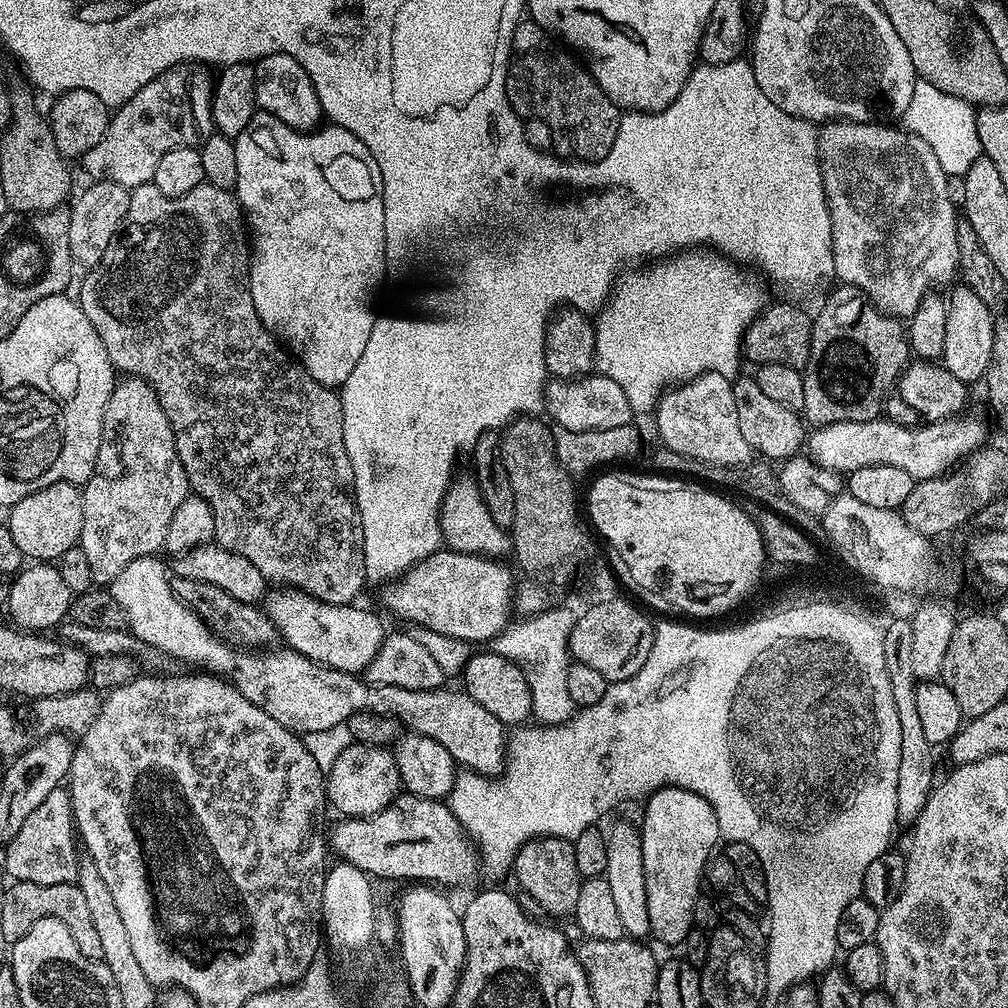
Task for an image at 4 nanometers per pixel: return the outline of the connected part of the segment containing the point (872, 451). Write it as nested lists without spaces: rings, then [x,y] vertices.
[[[968,415],[924,422],[921,428],[907,428],[885,418],[822,424],[807,433],[806,452],[818,466],[841,474],[862,470],[862,466],[898,466],[898,470],[906,470],[915,481],[943,476],[971,452],[985,447],[987,426],[978,417]]]

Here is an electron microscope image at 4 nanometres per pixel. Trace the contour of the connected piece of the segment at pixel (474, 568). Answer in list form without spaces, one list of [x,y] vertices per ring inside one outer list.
[[[441,550],[420,560],[387,588],[386,604],[398,619],[409,620],[409,625],[428,628],[434,634],[462,640],[469,646],[480,646],[483,640],[494,639],[507,626],[514,583],[504,562]]]

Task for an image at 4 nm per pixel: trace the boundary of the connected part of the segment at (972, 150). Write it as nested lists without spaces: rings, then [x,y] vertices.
[[[917,79],[914,86],[914,98],[910,98],[910,106],[902,117],[902,124],[912,135],[922,138],[930,150],[938,158],[944,175],[949,178],[963,178],[966,170],[974,166],[980,157],[980,143],[973,105],[962,98],[954,98],[925,80]]]

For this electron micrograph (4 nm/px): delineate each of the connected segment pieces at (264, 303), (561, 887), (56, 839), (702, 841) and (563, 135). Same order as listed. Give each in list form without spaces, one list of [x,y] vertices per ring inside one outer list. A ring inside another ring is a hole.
[[[257,111],[252,120],[242,130],[242,134],[234,137],[236,153],[238,154],[238,182],[234,189],[241,213],[250,233],[250,263],[248,265],[248,285],[250,298],[254,298],[254,310],[267,332],[277,337],[279,343],[298,361],[300,367],[306,369],[310,378],[322,386],[336,390],[350,378],[354,366],[358,366],[358,358],[362,358],[362,350],[366,350],[366,341],[370,338],[370,330],[374,330],[374,322],[378,315],[376,308],[376,291],[386,280],[386,210],[384,196],[380,193],[380,182],[376,171],[376,163],[350,130],[342,130],[335,126],[317,127],[311,132],[299,132],[286,122],[278,122],[269,112]]]
[[[535,836],[518,850],[510,869],[511,875],[516,875],[520,888],[548,916],[571,917],[578,906],[578,890],[582,878],[578,874],[578,862],[574,862],[574,846],[572,841],[554,838],[553,836]]]
[[[67,787],[50,790],[46,799],[22,822],[18,834],[2,850],[4,872],[13,881],[38,882],[38,886],[74,884],[80,873],[78,828],[72,814],[72,794]],[[76,848],[77,852],[76,853]]]
[[[659,788],[647,797],[645,804],[644,821],[639,821],[638,831],[646,880],[648,931],[664,944],[680,946],[694,931],[692,915],[701,895],[700,880],[702,884],[712,847],[721,843],[720,827],[710,802],[685,788]]]
[[[531,18],[521,19],[508,53],[508,104],[524,120],[541,120],[550,126],[555,155],[595,162],[610,154],[610,146],[614,146],[614,138],[618,138],[622,112],[598,86],[587,67],[578,62],[575,55],[567,54],[572,55]]]

